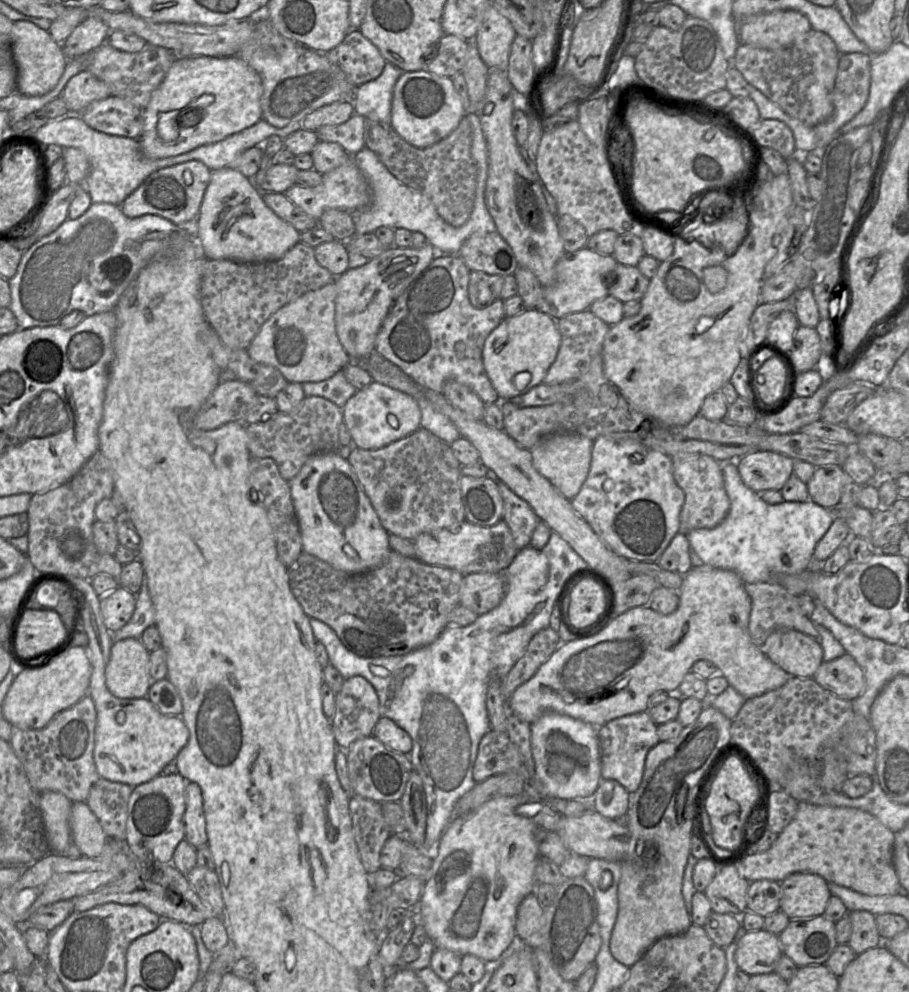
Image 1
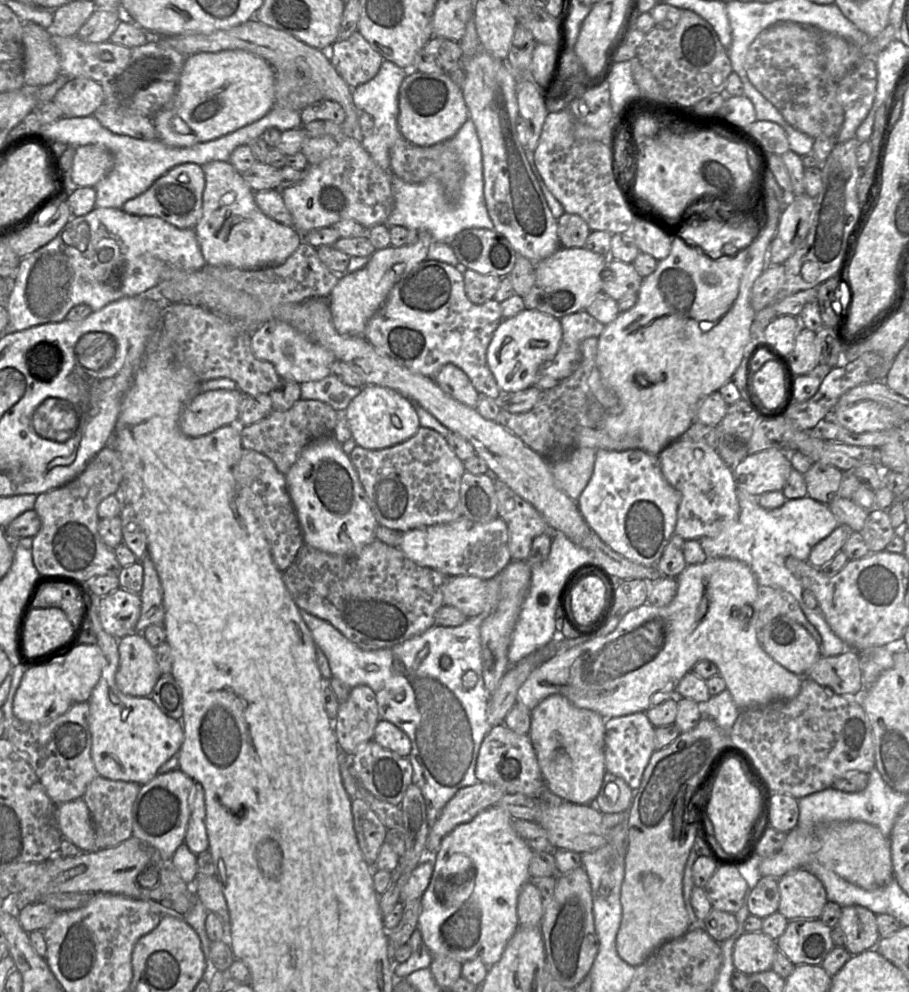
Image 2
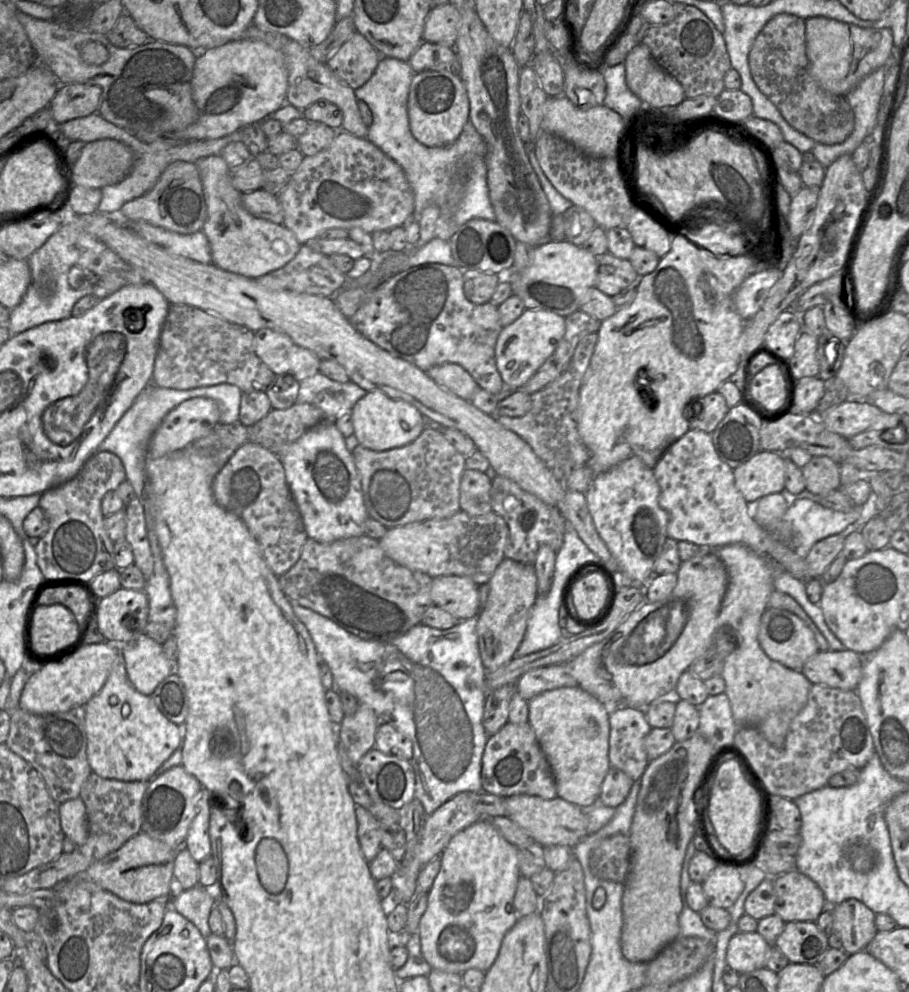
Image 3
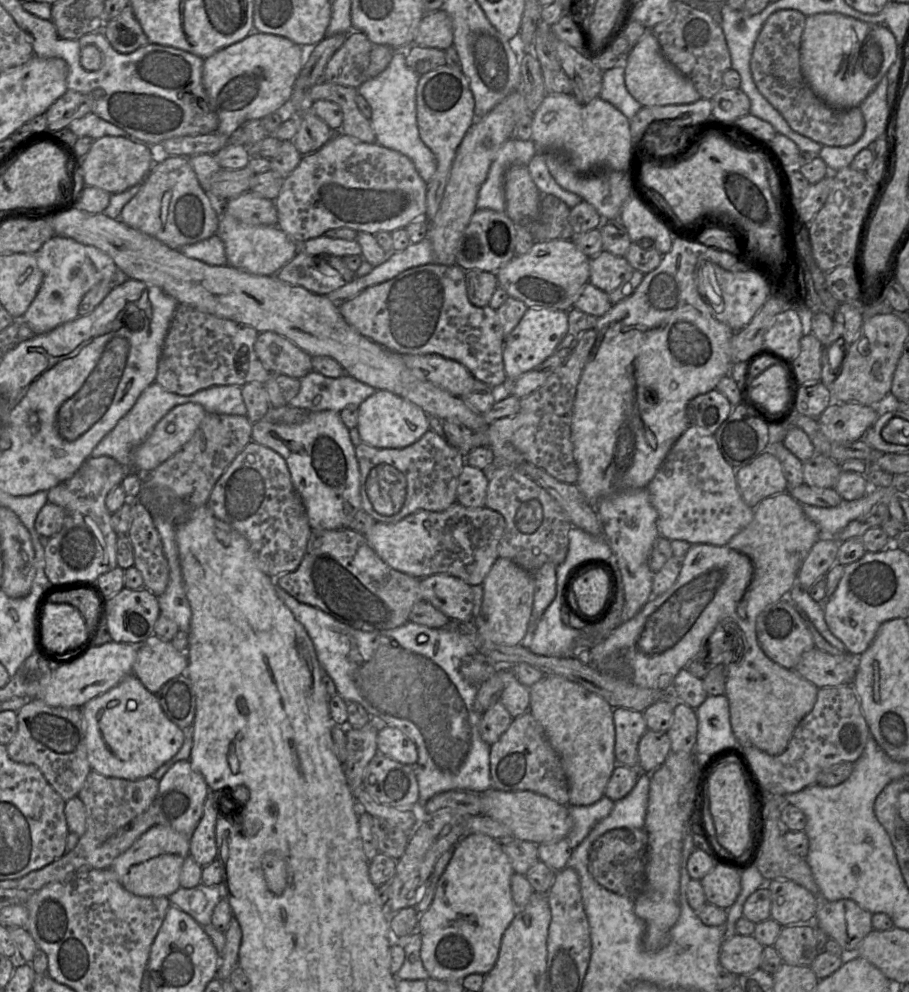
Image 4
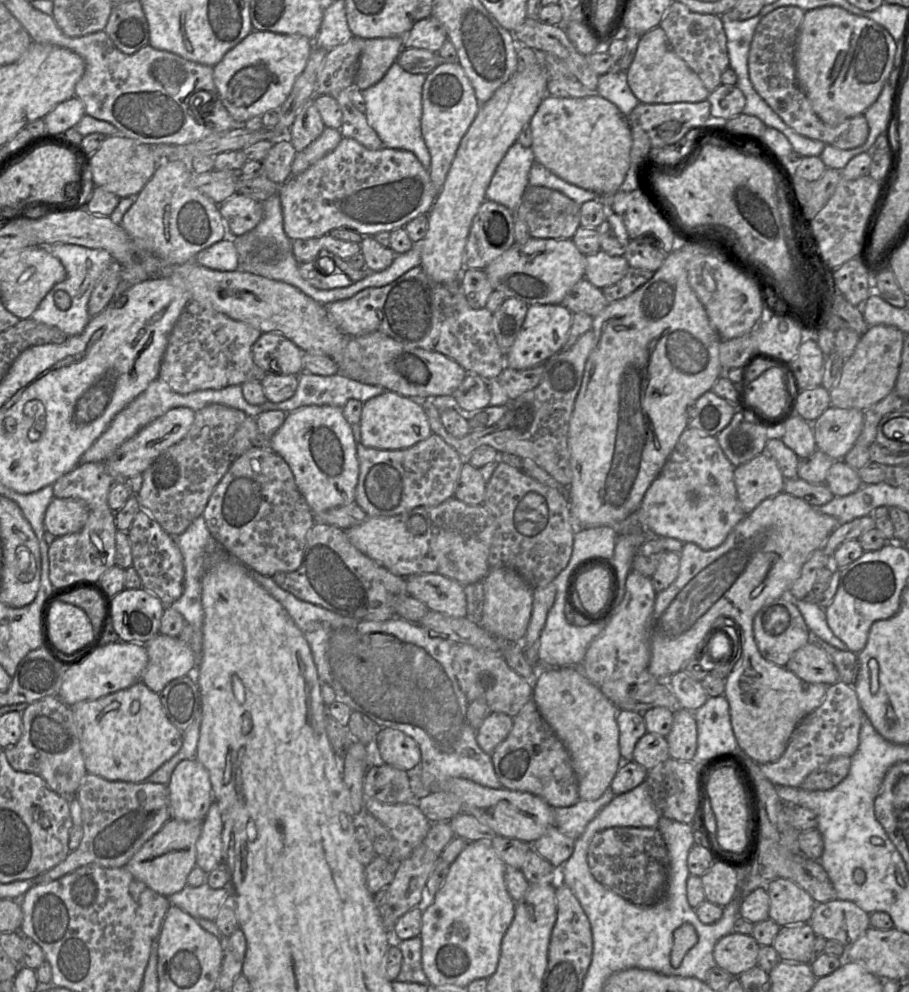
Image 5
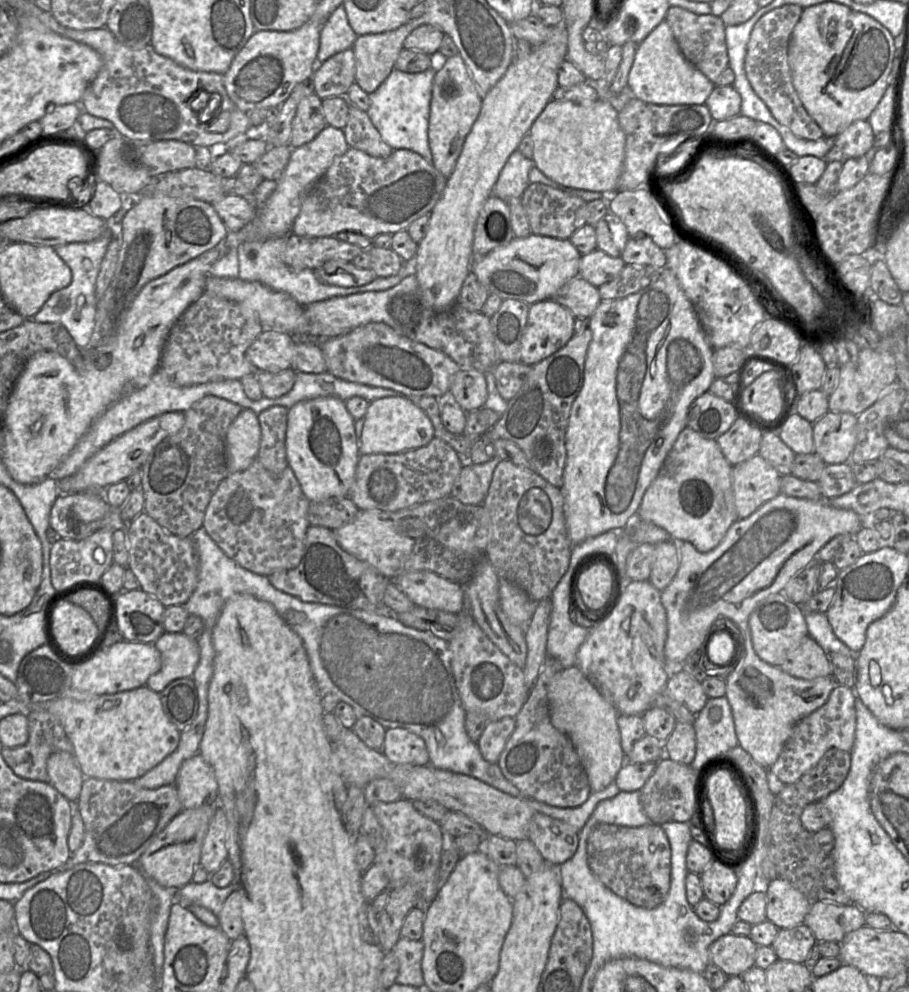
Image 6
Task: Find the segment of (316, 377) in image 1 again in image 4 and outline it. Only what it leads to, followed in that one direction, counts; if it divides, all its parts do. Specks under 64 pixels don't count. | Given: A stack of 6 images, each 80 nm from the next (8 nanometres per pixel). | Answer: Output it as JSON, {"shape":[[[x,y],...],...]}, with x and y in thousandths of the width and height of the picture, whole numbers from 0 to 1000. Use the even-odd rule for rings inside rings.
{"shape":[[[303,335],[285,336],[279,354],[299,377],[330,382],[343,374],[343,360],[318,342]]]}

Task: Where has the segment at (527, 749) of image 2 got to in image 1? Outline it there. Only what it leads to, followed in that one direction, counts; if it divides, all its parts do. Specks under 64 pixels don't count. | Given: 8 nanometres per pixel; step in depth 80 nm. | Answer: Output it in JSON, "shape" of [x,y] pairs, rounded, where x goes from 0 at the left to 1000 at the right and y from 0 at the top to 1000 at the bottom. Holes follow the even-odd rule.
{"shape":[[[539,735],[529,745],[520,773],[524,789],[570,774],[574,764],[558,738]]]}

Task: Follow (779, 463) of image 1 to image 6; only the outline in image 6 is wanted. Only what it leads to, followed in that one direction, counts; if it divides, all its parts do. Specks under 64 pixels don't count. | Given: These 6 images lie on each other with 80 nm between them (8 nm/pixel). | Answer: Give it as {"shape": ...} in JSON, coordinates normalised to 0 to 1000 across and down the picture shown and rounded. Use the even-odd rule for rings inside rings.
{"shape":[[[835,458],[805,470],[805,490],[812,522],[818,523],[858,496],[859,479]]]}

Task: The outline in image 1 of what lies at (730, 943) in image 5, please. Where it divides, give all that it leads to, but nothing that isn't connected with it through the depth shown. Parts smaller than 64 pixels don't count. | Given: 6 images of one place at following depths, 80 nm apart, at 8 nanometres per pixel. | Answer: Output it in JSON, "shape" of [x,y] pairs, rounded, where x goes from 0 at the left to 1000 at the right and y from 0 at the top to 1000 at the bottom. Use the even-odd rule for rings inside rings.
{"shape":[[[836,936],[822,939],[813,948],[809,969],[814,978],[826,983],[851,980],[861,963],[856,943]]]}

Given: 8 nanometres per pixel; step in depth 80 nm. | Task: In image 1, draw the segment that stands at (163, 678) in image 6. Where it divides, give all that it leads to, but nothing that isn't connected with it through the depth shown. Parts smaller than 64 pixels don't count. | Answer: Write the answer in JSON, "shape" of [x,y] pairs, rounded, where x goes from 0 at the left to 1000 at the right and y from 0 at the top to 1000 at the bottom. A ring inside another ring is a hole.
{"shape":[[[154,644],[125,645],[116,674],[117,691],[129,704],[160,704],[167,691],[165,657]]]}

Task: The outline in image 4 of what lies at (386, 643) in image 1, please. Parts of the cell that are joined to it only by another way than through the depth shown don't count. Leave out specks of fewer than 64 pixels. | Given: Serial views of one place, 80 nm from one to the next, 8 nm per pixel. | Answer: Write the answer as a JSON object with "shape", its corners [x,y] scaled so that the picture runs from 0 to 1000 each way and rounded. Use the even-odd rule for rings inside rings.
{"shape":[[[385,532],[343,534],[329,572],[309,579],[303,586],[329,607],[350,613],[371,626],[403,637],[429,635],[447,629],[451,626],[453,612],[464,605],[462,584],[429,572],[414,558],[399,538]]]}

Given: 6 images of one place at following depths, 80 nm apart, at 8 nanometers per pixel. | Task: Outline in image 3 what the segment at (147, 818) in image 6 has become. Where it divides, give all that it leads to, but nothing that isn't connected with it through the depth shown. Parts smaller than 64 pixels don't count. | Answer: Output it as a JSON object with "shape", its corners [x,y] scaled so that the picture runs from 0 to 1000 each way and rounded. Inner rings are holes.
{"shape":[[[101,778],[92,788],[88,804],[91,806],[97,829],[96,848],[77,859],[68,859],[62,866],[42,873],[30,880],[4,887],[2,897],[29,900],[40,896],[59,895],[100,871],[131,856],[139,848],[155,839],[156,805],[163,793],[161,787],[131,787],[116,785]]]}

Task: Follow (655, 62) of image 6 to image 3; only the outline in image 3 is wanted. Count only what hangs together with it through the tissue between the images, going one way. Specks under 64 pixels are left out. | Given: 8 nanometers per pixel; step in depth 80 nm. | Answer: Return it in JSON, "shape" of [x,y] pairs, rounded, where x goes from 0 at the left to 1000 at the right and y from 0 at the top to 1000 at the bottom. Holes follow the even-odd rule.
{"shape":[[[706,42],[690,54],[688,68],[690,87],[707,103],[708,109],[743,107],[755,99],[749,85],[721,64],[714,47]]]}

